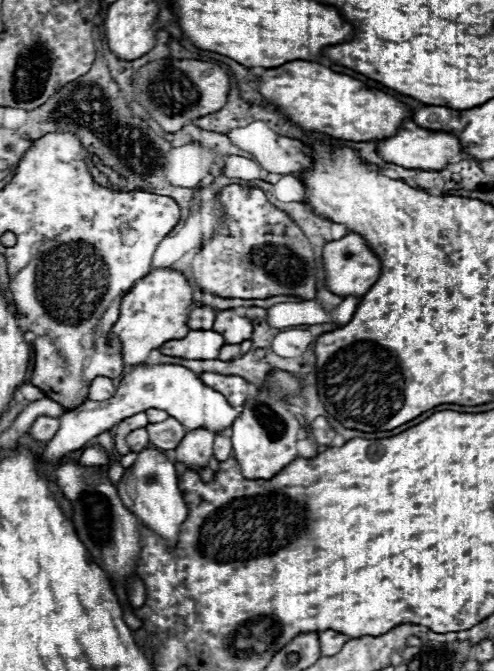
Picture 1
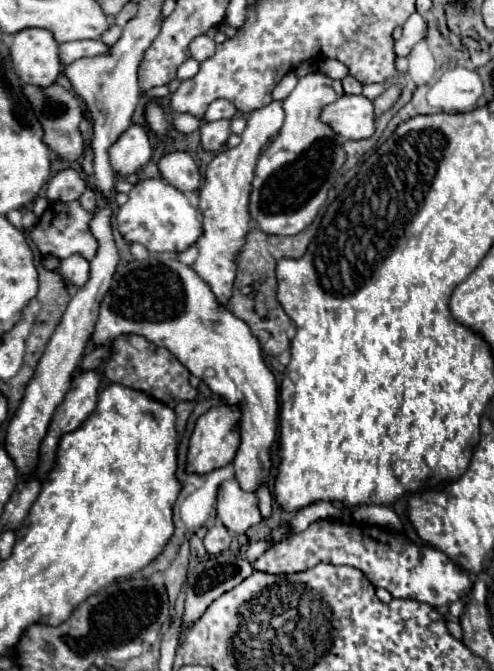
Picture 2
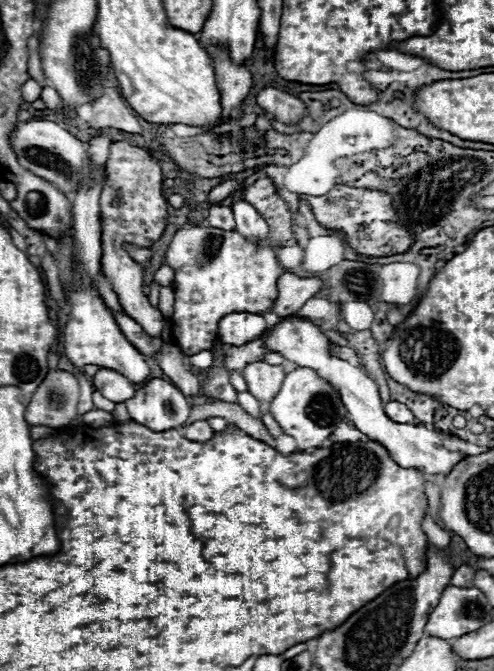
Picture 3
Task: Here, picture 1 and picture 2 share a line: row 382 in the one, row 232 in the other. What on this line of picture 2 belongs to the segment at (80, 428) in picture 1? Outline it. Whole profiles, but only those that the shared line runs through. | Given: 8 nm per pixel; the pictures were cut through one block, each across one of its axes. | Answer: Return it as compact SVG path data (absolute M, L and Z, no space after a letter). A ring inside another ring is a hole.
M150 178L134 184L130 194L132 198L120 206L116 214L118 230L126 242L142 244L154 254L180 254L196 244L202 234L202 222L198 218L198 210L180 190L172 188L162 178Z

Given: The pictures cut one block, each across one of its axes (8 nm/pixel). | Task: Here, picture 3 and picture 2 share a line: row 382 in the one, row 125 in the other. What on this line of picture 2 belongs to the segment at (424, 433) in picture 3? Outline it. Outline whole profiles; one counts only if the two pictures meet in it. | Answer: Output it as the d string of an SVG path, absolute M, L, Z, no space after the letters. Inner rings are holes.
M344 94L336 102L328 104L320 118L346 140L364 140L376 132L374 104L362 94Z

